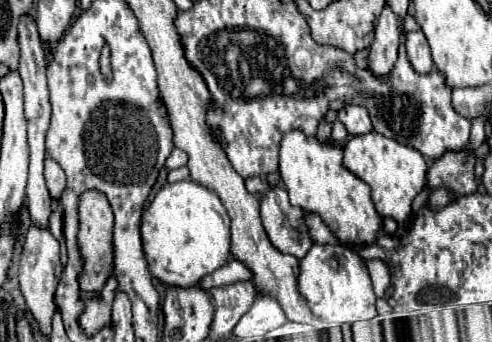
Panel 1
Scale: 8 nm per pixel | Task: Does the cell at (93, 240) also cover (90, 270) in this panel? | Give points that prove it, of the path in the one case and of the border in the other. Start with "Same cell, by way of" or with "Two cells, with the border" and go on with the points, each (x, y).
Same cell, by way of (92, 255)

